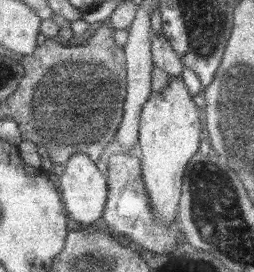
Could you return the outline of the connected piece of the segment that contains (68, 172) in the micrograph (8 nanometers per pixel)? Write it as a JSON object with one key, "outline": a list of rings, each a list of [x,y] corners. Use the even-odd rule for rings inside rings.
{"outline":[[[87,154],[73,155],[65,168],[59,181],[75,225],[94,225],[106,213],[107,202],[110,201],[110,179],[105,177],[97,163]]]}

